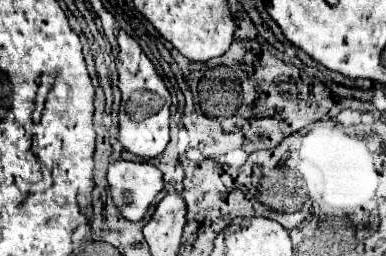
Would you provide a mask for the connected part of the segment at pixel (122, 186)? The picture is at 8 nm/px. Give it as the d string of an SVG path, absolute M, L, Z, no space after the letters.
M120 160L108 168L112 198L124 218L136 222L144 218L156 194L164 188L164 174L150 162Z

